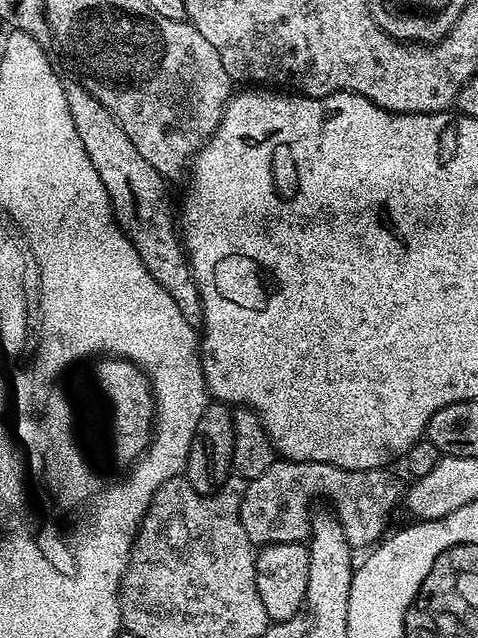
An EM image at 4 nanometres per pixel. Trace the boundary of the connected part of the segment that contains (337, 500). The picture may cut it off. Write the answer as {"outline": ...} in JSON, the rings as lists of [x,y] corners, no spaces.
{"outline":[[[276,459],[261,476],[247,482],[247,489],[241,499],[241,527],[245,527],[245,535],[249,535],[255,547],[306,542],[313,516],[312,510],[307,510],[307,504],[311,497],[324,497],[332,505],[328,506],[341,523],[345,539],[349,539],[352,550],[366,550],[388,532],[391,512],[398,505],[400,508],[405,493],[404,486],[399,486],[398,479],[391,471],[387,467],[342,469],[316,461]]]}

